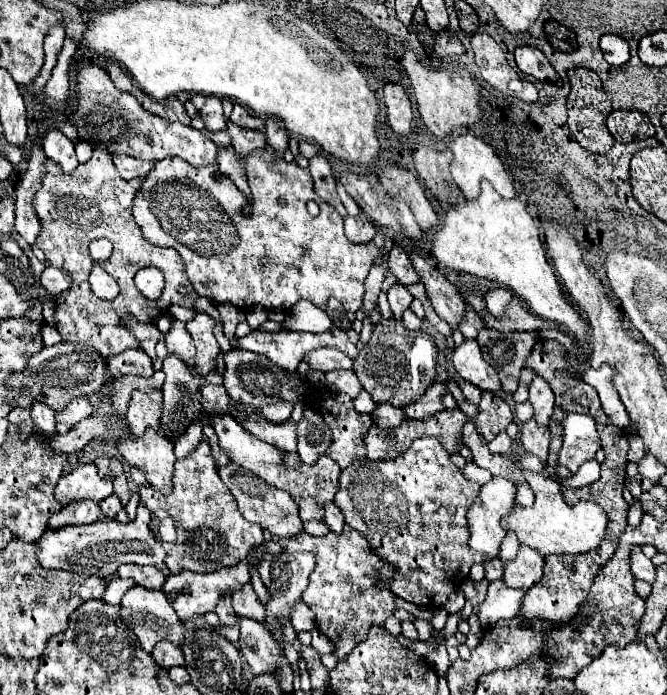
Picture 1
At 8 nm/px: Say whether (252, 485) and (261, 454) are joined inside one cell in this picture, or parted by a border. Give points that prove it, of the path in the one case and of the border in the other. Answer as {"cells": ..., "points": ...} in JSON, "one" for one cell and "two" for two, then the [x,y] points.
{"cells":"two","points":[[231,461],[249,470],[252,474],[259,476],[270,486],[275,486],[280,490],[288,492],[299,508],[299,515],[303,523]]}

